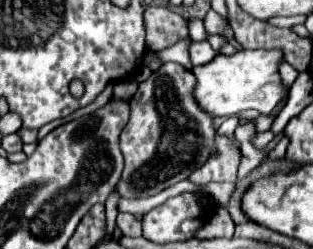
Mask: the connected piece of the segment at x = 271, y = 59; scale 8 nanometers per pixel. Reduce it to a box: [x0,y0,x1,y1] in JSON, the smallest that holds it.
[193,50,283,116]

